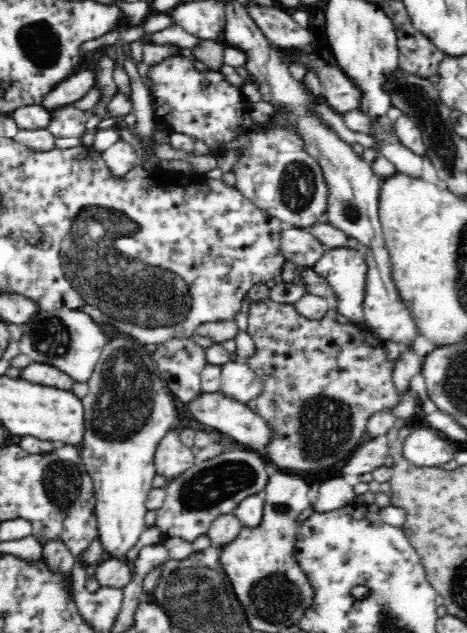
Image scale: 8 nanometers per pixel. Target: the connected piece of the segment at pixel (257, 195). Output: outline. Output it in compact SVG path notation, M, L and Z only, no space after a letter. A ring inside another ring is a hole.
M175 56L163 60L163 63L149 68L151 85L151 107L156 122L163 124L164 130L170 133L181 133L195 137L209 146L218 148L224 153L230 150L243 149L243 155L233 164L232 173L236 176L236 187L257 208L263 209L269 216L279 219L285 226L305 229L317 222L327 212L327 181L323 178L323 169L306 150L305 143L295 127L273 127L271 122L255 123L249 116L245 102L239 98L241 89L231 86L219 71L199 71L194 63L183 56Z

